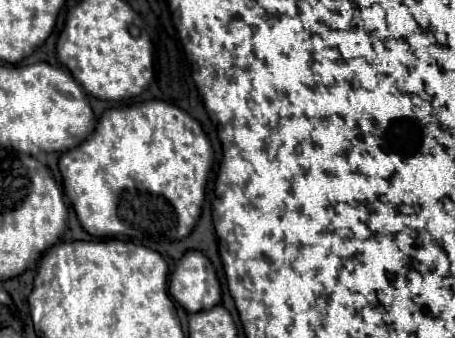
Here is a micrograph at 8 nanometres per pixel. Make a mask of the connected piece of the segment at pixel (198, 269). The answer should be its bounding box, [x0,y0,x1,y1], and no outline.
[170,253,220,313]

